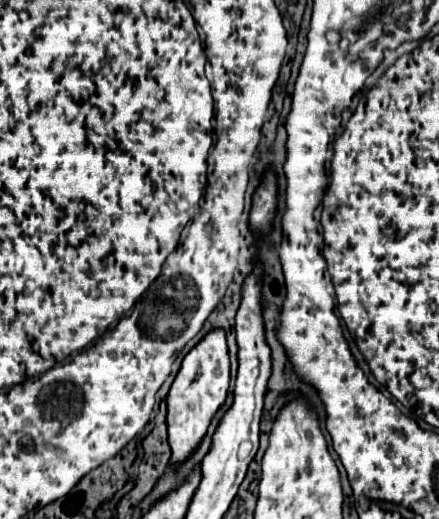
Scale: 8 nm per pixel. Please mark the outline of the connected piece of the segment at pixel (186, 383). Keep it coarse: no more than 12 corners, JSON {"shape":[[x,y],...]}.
{"shape":[[226,331],[184,357],[168,391],[170,463],[202,441],[226,399]]}

